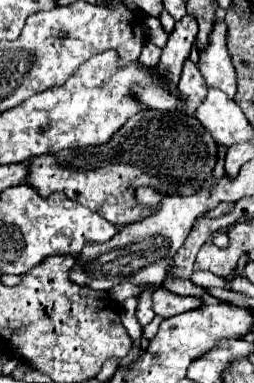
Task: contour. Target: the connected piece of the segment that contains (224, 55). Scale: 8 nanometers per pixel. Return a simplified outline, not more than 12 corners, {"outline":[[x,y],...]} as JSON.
{"outline":[[220,19],[210,47],[200,51],[198,69],[212,89],[234,99],[236,67],[226,49]]}

